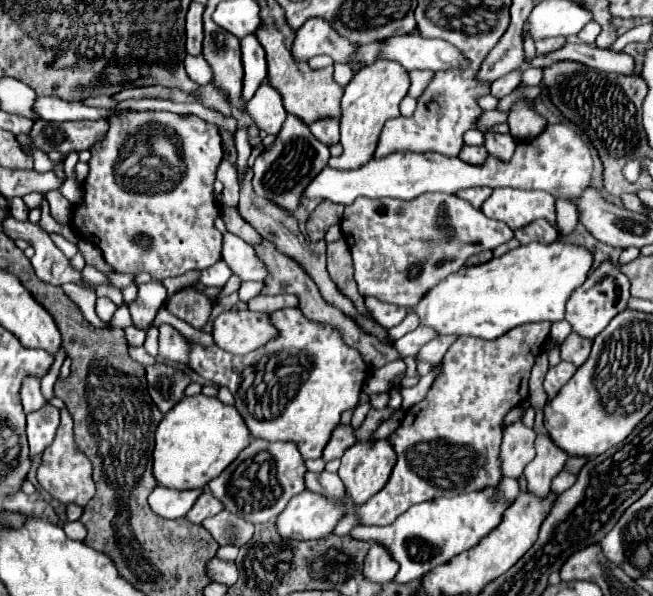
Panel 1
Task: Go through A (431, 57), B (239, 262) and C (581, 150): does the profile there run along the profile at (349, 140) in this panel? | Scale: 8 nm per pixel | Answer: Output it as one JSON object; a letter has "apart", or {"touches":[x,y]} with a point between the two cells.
{"A":{"touches":[396,62]},"B":"apart","C":{"touches":[348,169]}}

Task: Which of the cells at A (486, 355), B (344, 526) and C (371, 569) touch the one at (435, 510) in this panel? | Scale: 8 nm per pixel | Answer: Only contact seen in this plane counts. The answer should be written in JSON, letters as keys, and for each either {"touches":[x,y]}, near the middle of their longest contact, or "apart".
{"A":{"touches":[425,501]},"B":{"touches":[353,527]},"C":{"touches":[389,555]}}

